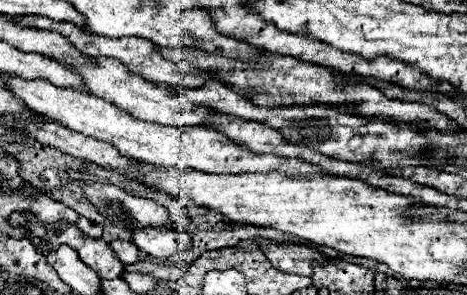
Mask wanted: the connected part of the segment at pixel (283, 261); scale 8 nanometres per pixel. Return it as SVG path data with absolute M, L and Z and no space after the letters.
M257 237L253 239L265 257L271 261L271 265L283 273L295 273L301 277L311 277L313 273L313 263L325 259L319 251L315 251L309 245L295 243L295 241L271 241Z

